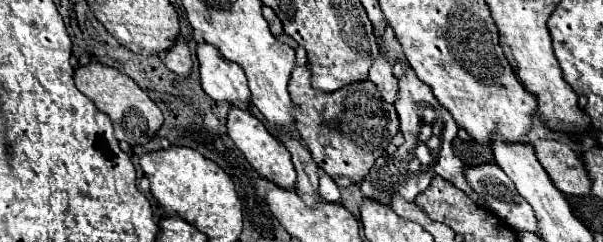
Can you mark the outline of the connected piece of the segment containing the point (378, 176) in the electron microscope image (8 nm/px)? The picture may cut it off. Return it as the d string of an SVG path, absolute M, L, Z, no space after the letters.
M395 62L393 66L393 76L397 78L399 84L399 92L397 92L397 114L401 120L401 132L405 136L405 144L397 148L397 154L393 156L383 156L377 158L371 172L367 174L367 178L363 178L361 182L361 192L367 200L373 202L381 202L391 206L391 196L399 194L401 198L405 198L407 202L413 202L415 196L423 190L429 188L431 180L435 176L441 176L449 182L453 182L457 188L463 188L467 194L471 194L471 198L483 206L489 208L487 202L483 198L479 198L467 184L465 176L463 176L463 162L453 154L451 150L451 142L457 136L457 122L453 120L453 116L435 100L435 96L431 94L431 88L417 78L415 70L409 66L407 74L403 76L403 64L405 62Z

